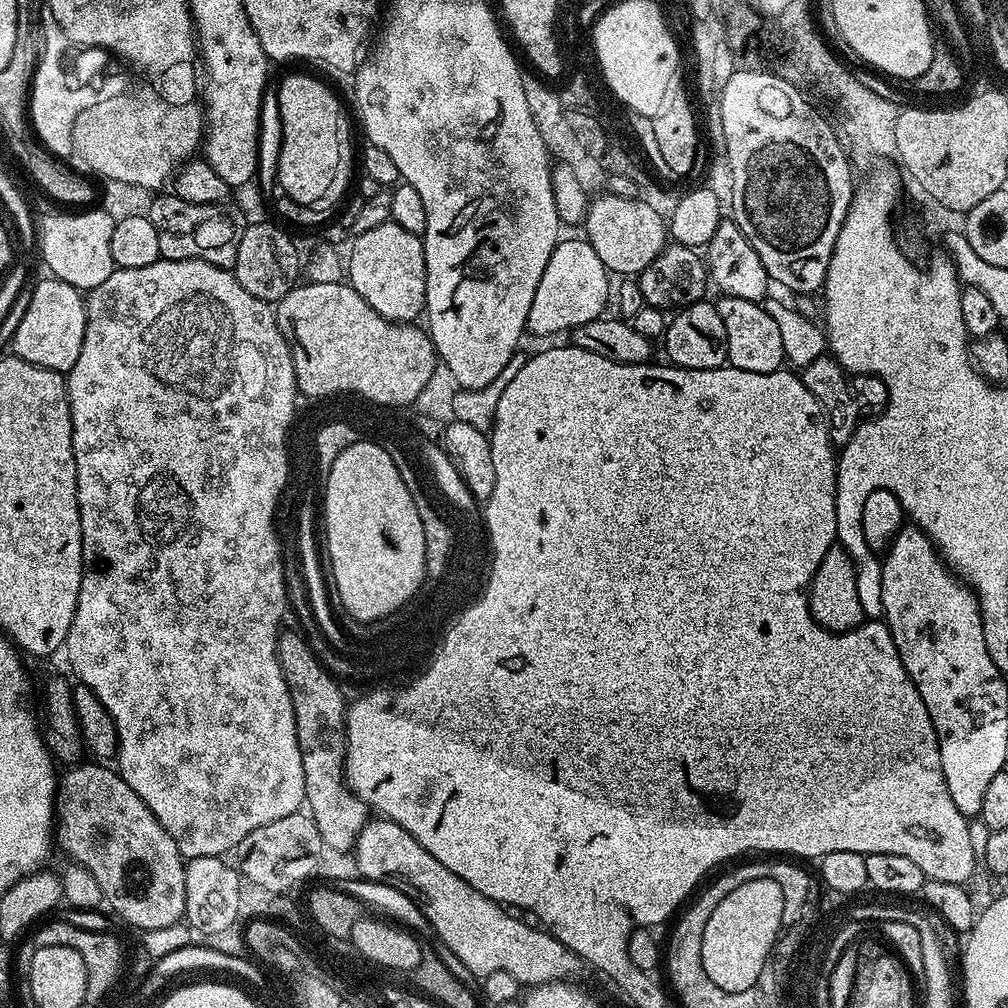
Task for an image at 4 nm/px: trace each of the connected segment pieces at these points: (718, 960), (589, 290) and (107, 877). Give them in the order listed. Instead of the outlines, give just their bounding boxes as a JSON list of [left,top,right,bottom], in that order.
[[702,878,784,992],[529,238,610,336],[54,762,185,932]]

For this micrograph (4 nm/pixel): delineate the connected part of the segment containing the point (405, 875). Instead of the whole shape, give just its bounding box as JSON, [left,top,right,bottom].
[355,819,582,986]

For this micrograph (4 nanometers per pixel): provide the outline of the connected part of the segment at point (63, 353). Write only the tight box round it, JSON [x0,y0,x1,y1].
[11,278,86,374]

